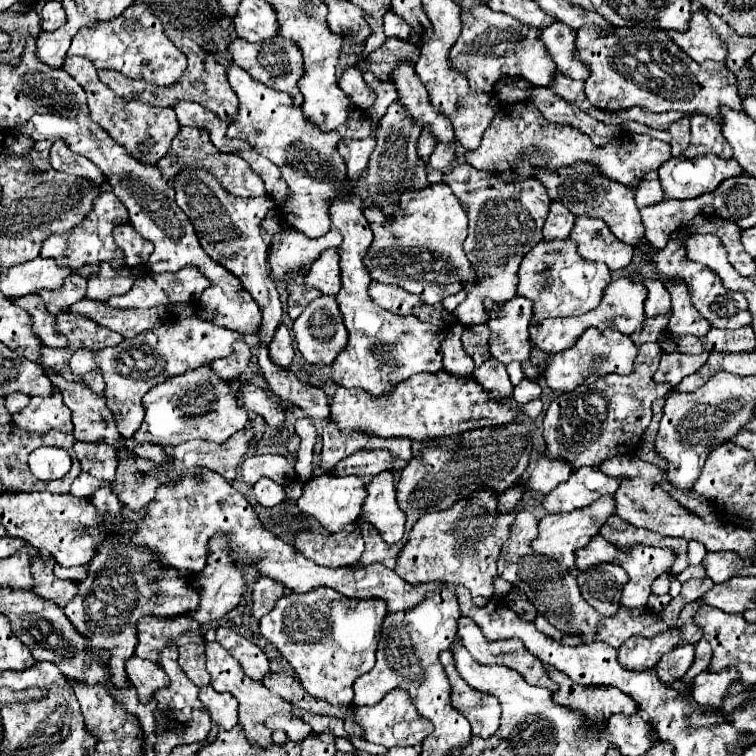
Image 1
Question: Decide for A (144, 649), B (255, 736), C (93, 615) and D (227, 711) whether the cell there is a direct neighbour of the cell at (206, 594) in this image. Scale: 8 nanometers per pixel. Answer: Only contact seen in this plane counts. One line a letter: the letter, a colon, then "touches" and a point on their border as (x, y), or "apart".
A: touches (195, 619)
B: apart
C: touches (196, 593)
D: apart

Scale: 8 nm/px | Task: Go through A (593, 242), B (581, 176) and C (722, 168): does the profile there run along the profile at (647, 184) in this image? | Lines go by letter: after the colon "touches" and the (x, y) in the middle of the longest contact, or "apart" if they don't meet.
A: apart
B: touches (634, 199)
C: touches (660, 185)

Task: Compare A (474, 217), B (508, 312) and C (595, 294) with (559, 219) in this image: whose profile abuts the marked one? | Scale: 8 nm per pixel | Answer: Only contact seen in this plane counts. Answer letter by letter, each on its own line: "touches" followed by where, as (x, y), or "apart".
A: touches (544, 221)
B: apart
C: touches (555, 240)

